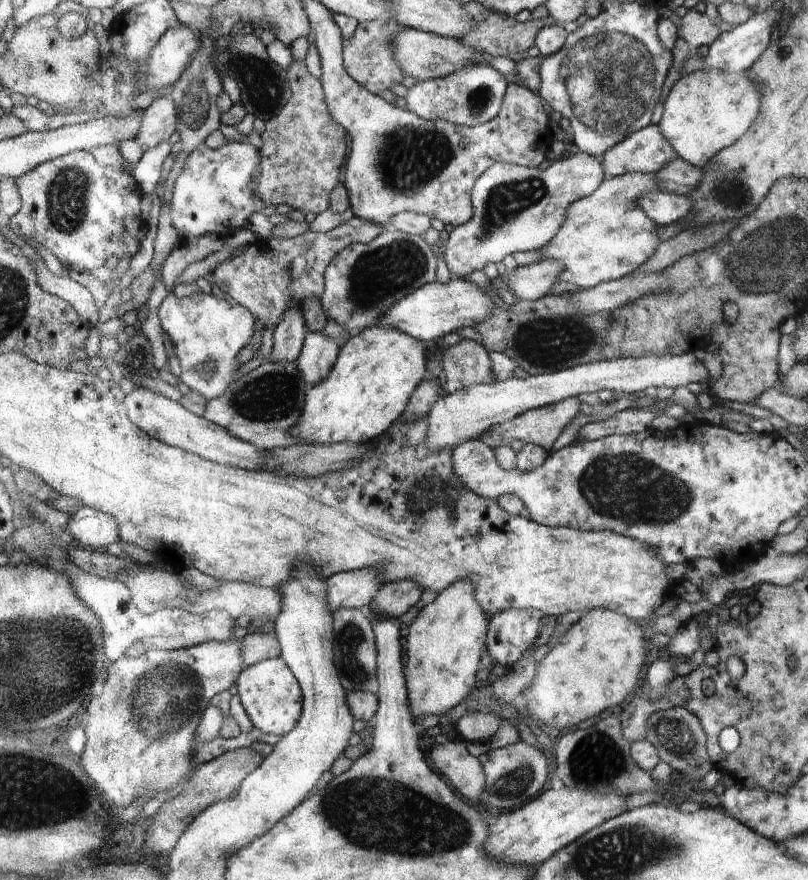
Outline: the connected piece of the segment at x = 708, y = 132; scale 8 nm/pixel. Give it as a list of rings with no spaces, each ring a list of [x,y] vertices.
[[[698,70],[682,75],[674,84],[664,102],[664,114],[657,126],[681,160],[703,168],[717,153],[730,147],[746,132],[758,114],[758,106],[760,94],[754,88],[749,70],[740,73]]]

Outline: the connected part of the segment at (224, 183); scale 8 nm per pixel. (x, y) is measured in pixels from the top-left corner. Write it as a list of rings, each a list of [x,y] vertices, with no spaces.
[[[230,141],[220,149],[212,149],[206,143],[200,146],[178,178],[168,207],[182,239],[208,234],[228,235],[244,229],[250,214],[262,212],[264,208],[262,199],[256,198],[261,173],[260,154],[249,143]]]

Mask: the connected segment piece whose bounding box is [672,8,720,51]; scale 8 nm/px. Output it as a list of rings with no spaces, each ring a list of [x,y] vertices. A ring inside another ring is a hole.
[[[694,8],[689,9],[684,18],[672,18],[691,51],[709,46],[720,34],[719,28],[705,14],[696,12]]]

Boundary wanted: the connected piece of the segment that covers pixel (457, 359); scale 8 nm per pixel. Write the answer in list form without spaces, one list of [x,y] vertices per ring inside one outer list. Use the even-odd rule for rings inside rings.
[[[462,339],[444,352],[443,370],[446,379],[442,382],[448,393],[471,385],[492,383],[495,380],[489,352],[476,340]]]

